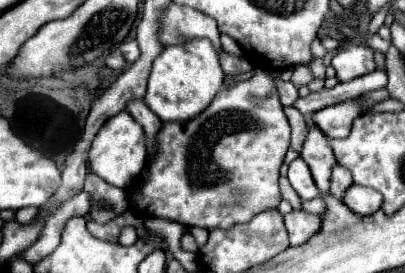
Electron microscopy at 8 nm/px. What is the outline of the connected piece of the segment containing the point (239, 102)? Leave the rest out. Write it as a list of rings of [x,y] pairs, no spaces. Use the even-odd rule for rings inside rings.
[[[258,70],[250,80],[222,88],[216,100],[188,124],[164,124],[158,134],[158,152],[150,164],[148,180],[134,198],[134,210],[148,218],[168,218],[184,226],[200,228],[230,228],[238,222],[248,222],[252,216],[276,208],[282,200],[278,188],[280,166],[290,146],[290,124],[284,106],[278,100],[276,84],[266,70]]]

